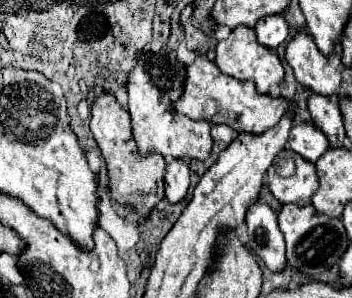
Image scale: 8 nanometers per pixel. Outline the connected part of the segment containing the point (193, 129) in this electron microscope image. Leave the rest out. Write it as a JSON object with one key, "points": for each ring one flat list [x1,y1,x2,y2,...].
{"points":[[174,50,142,52,136,66,128,74,128,112,132,118,132,134,142,154,158,152,166,160,172,158,198,158,204,160,212,150,210,122,190,120,174,110,174,102,184,92,186,66,176,58]]}

